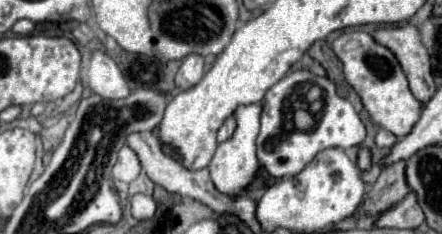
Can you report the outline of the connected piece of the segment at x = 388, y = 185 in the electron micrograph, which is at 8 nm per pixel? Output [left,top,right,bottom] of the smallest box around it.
[364,162,408,216]

